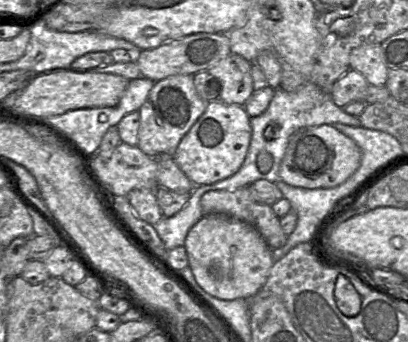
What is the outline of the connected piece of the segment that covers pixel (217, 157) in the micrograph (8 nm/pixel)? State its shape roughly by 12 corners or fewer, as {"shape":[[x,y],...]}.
{"shape":[[220,100],[173,155],[194,186],[240,169],[251,142],[244,106]]}

